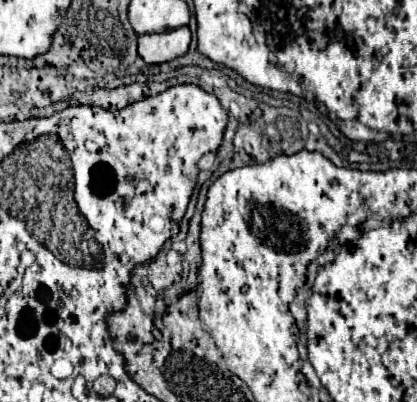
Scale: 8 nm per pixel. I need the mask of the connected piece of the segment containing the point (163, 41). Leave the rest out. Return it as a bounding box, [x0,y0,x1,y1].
[138,28,190,64]

